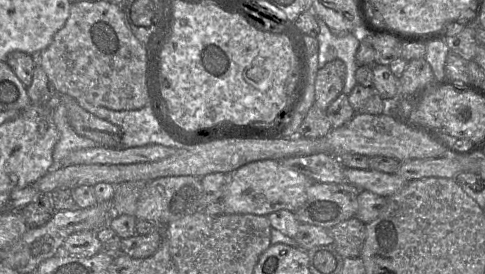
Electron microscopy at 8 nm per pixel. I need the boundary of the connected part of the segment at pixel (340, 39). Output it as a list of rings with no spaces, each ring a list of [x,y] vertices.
[[[317,18],[319,33],[316,36],[319,43],[318,67],[322,68],[327,62],[341,60],[346,69],[343,93],[349,95],[357,84],[355,72],[358,69],[356,52],[361,42],[361,32],[334,34],[328,25]]]

